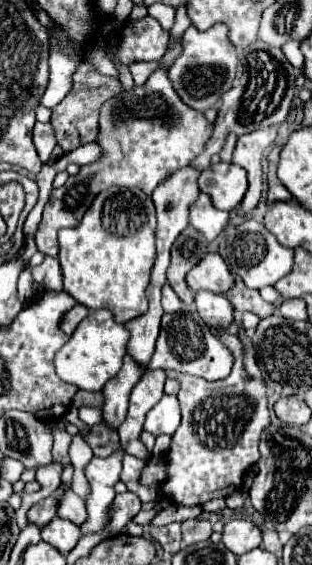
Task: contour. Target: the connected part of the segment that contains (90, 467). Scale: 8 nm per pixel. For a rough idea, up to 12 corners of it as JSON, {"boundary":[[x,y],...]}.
{"boundary":[[119,448],[85,466],[91,492],[85,498],[83,534],[109,522],[113,486],[119,482]]}

